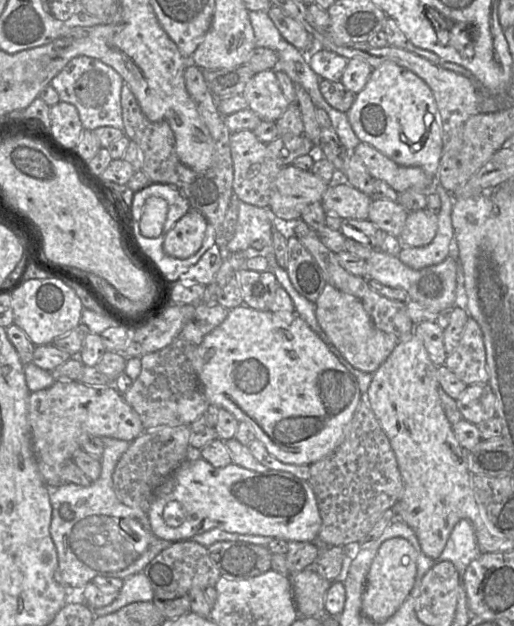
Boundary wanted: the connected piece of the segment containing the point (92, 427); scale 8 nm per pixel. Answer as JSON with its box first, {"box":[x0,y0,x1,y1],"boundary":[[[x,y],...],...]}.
{"box":[27,381,145,489],"boundary":[[[79,381],[57,382],[46,389],[30,392],[27,413],[31,446],[39,472],[50,489],[61,484],[61,470],[73,453],[91,436],[133,441],[145,428],[139,415],[114,387],[88,386]]]}

